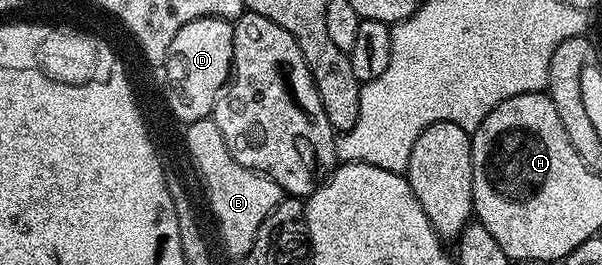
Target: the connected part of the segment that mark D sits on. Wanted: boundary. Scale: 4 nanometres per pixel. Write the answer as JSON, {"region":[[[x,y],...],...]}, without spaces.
{"region":[[[217,16],[187,22],[171,42],[169,57],[165,60],[165,100],[173,116],[182,125],[196,120],[208,120],[218,107],[219,97],[231,79],[233,63],[233,24]]]}

